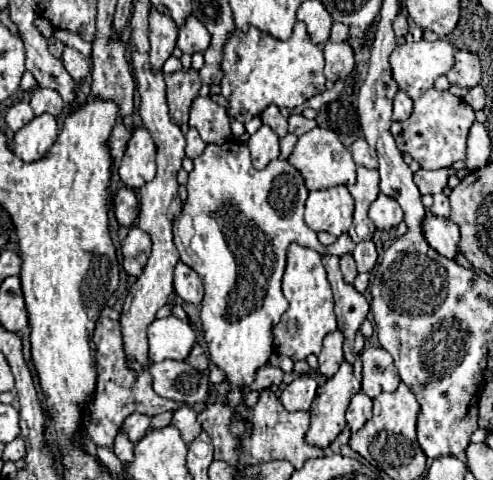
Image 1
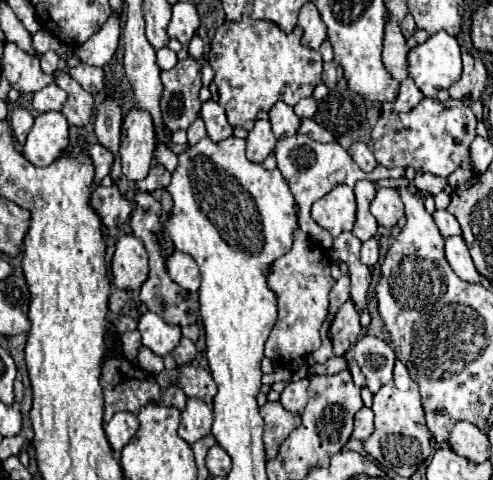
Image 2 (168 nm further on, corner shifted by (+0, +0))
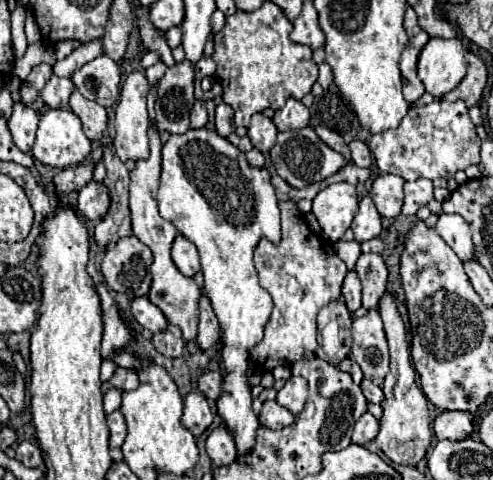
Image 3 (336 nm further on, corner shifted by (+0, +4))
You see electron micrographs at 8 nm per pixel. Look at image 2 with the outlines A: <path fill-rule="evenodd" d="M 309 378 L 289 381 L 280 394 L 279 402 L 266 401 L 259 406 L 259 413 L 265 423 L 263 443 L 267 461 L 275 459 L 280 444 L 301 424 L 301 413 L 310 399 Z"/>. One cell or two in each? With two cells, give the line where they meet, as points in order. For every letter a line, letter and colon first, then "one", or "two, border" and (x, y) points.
A: two, border (278, 402), (287, 410), (300, 414)

